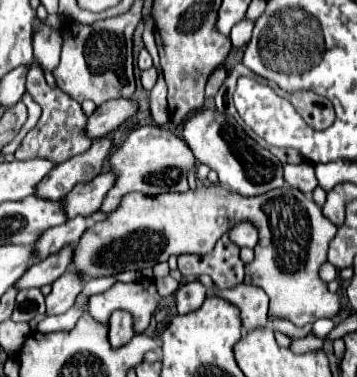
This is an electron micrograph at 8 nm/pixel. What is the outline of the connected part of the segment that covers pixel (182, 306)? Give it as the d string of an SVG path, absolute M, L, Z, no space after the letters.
M192 280L192 282L182 284L176 290L174 298L176 298L176 312L178 314L188 314L188 312L202 306L202 302L206 300L206 288L198 280Z

